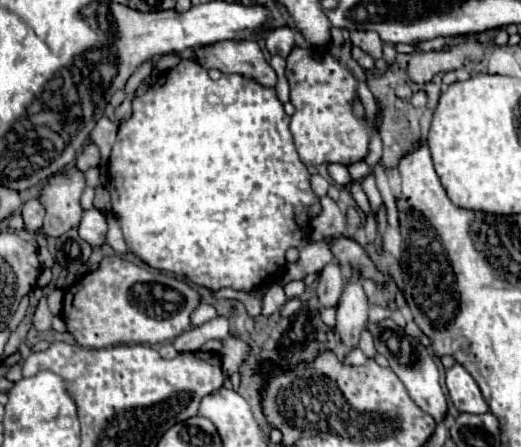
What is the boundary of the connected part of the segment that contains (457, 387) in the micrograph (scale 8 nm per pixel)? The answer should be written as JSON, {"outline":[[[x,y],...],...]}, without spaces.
{"outline":[[[454,365],[446,371],[446,387],[450,391],[450,399],[460,413],[488,413],[490,407],[480,393],[480,387],[472,379],[472,375],[462,367]]]}

